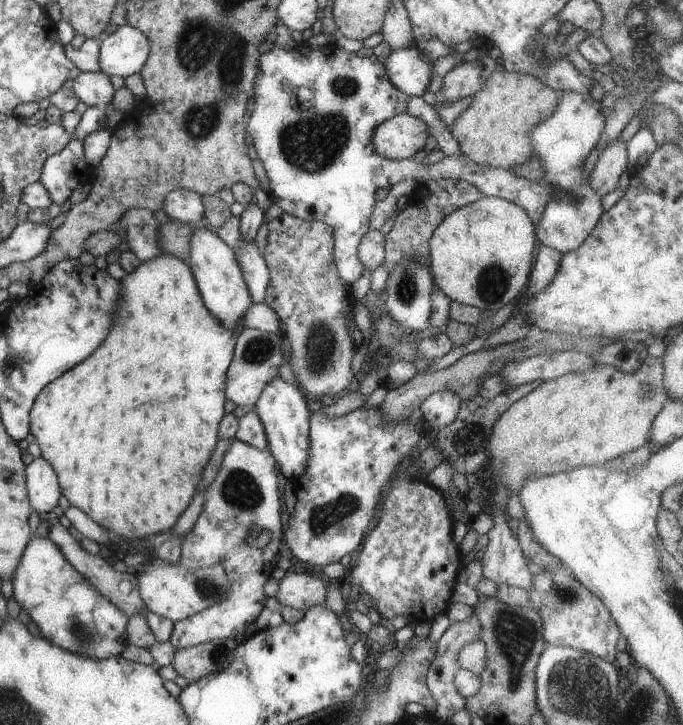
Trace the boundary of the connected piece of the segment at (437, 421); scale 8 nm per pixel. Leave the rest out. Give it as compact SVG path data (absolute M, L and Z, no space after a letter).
M439 390L427 396L419 408L425 422L431 426L433 431L436 431L453 422L459 406L460 399L457 394L449 390Z

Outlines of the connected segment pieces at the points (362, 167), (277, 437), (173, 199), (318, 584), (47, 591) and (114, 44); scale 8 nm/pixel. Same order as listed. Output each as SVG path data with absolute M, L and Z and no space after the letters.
M302 44L296 45L291 50L283 50L281 48L277 48L273 46L269 52L265 54L261 54L258 59L259 72L257 72L257 76L255 76L255 82L253 82L253 102L255 106L253 106L253 110L251 112L251 116L246 124L247 126L247 134L251 137L251 142L253 147L255 148L255 152L257 152L257 159L259 159L263 168L265 169L265 175L268 179L268 196L272 203L275 203L282 211L282 213L289 214L290 216L299 218L303 221L320 221L324 224L327 224L332 229L332 238L333 238L333 264L337 268L337 274L339 274L339 278L346 283L347 286L350 286L353 282L355 282L362 274L364 268L361 266L361 262L357 258L357 246L359 246L359 242L363 237L365 232L368 232L370 229L369 225L369 216L371 216L371 210L373 210L373 206L375 205L375 192L379 189L389 189L393 184L397 182L401 182L401 180L417 180L417 184L423 184L425 182L430 183L431 180L437 178L449 178L449 179L459 179L461 181L467 182L472 186L475 186L479 193L483 195L495 196L498 198L503 198L504 200L509 200L509 202L513 202L513 204L517 204L517 206L521 206L523 210L525 210L525 214L529 216L529 220L535 222L539 220L539 216L541 216L541 212L543 212L543 206L545 206L545 202L551 198L551 188L547 186L547 184L543 184L541 182L535 183L534 181L526 180L522 177L514 176L514 174L510 170L504 170L503 168L487 168L487 166L479 166L479 164L475 164L475 162L471 162L469 158L463 156L445 156L439 162L435 164L430 164L428 162L417 163L412 158L410 159L399 159L399 160L387 160L387 158L381 158L379 154L375 154L375 150L373 150L373 146L371 146L371 136L373 135L373 130L375 130L375 126L378 126L383 122L383 120L387 120L387 118L391 118L395 114L404 113L406 110L405 104L407 104L407 100L409 100L409 96L403 94L403 92L399 92L389 80L387 80L387 76L385 76L385 68L383 68L383 64L377 60L377 58L373 55L369 56L369 58L361 58L361 56L357 56L357 54L353 52L345 52L345 50L339 48L339 46L327 44L326 46L321 46L321 48L307 48Z
M275 376L273 380L267 380L265 388L261 390L254 403L255 414L257 414L266 435L266 449L276 461L277 471L289 480L303 474L307 450L309 450L310 413L298 389L296 385L284 382L280 376Z
M184 189L169 192L163 198L161 210L170 221L175 220L189 225L196 225L203 221L203 204L200 196Z
M287 571L278 582L275 599L281 606L307 611L325 600L325 584L311 574Z
M30 538L11 574L11 584L13 598L37 625L42 638L51 644L95 660L120 656L128 645L125 636L128 618L77 573L49 538Z
M117 26L111 34L99 38L99 70L109 78L125 79L139 73L149 55L149 42L139 30Z

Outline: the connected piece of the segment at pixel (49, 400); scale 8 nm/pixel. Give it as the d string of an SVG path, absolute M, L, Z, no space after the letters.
M162 253L150 260L141 261L132 272L126 273L120 280L117 294L119 306L115 312L115 324L111 326L103 344L99 344L99 348L95 348L87 358L49 382L35 398L29 412L29 438L37 443L41 449L41 457L53 468L60 492L69 501L70 506L79 508L93 522L107 528L111 533L130 541L137 541L169 531L194 496L195 486L201 480L201 470L207 464L218 441L217 430L224 416L223 407L226 401L225 374L232 360L236 338L231 330L222 326L205 308L191 270L173 254Z

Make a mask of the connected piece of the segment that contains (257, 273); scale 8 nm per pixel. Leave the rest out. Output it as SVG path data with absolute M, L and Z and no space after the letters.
M230 215L215 231L221 241L231 248L252 303L263 303L269 283L268 269L253 238L239 232L239 218Z

